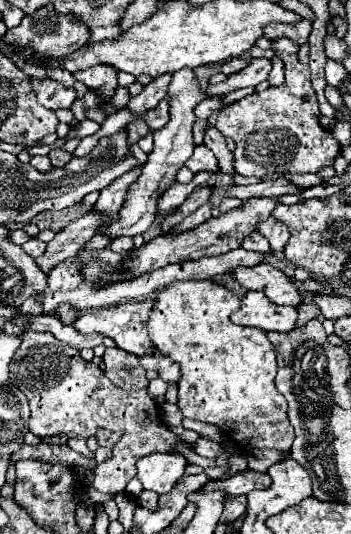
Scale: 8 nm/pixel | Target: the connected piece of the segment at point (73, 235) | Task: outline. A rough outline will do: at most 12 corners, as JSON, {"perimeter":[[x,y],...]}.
{"perimeter":[[91,209],[55,233],[35,263],[49,273],[75,257],[103,223]]}

